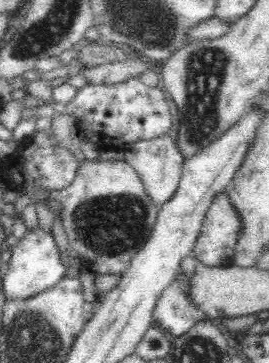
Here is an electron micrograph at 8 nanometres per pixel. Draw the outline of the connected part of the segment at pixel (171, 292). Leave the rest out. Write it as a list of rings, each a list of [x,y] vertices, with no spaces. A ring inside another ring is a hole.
[[[182,270],[175,273],[173,281],[165,287],[163,293],[157,299],[155,307],[152,311],[154,325],[159,325],[165,331],[168,331],[175,337],[187,333],[197,322],[205,322],[208,315],[196,304],[192,302],[190,296],[190,279],[194,276],[182,275]]]

